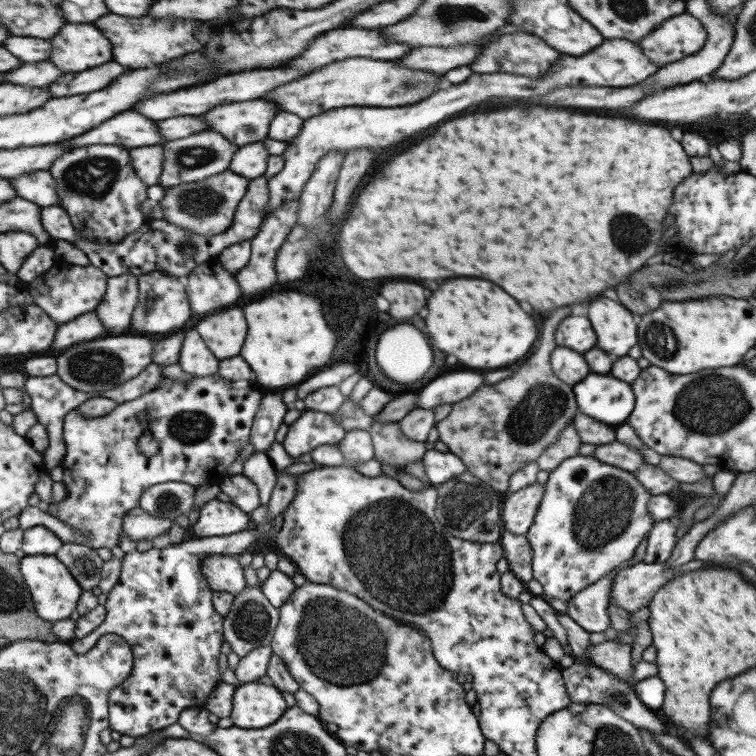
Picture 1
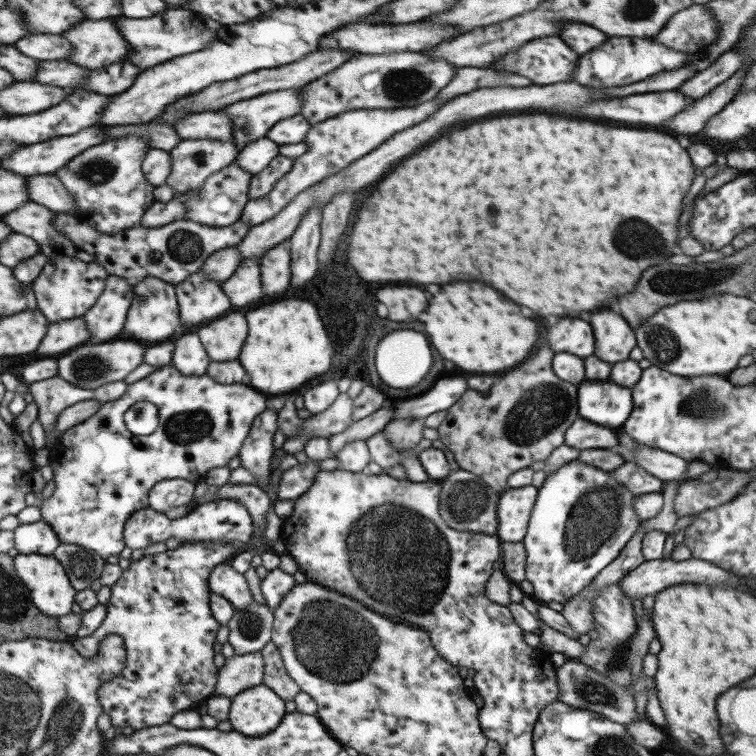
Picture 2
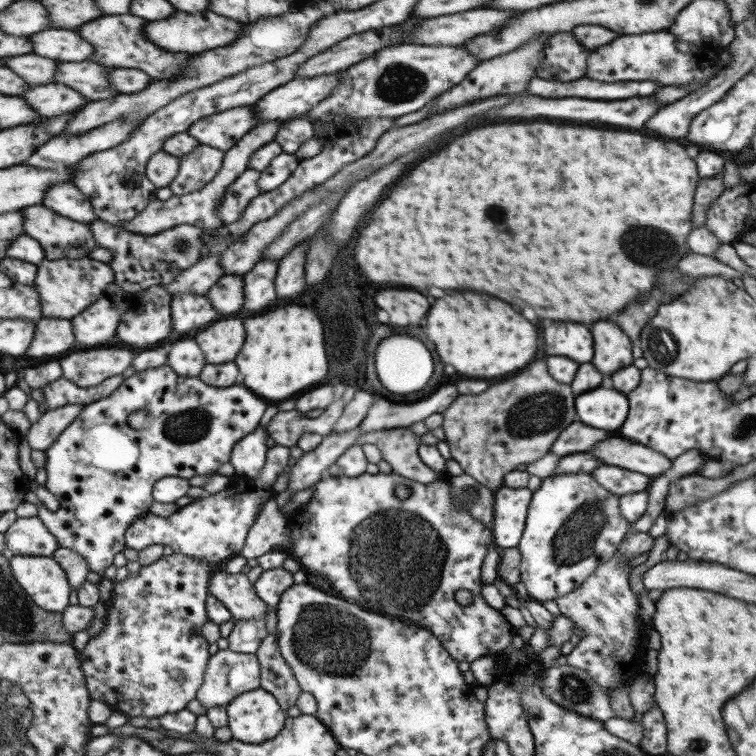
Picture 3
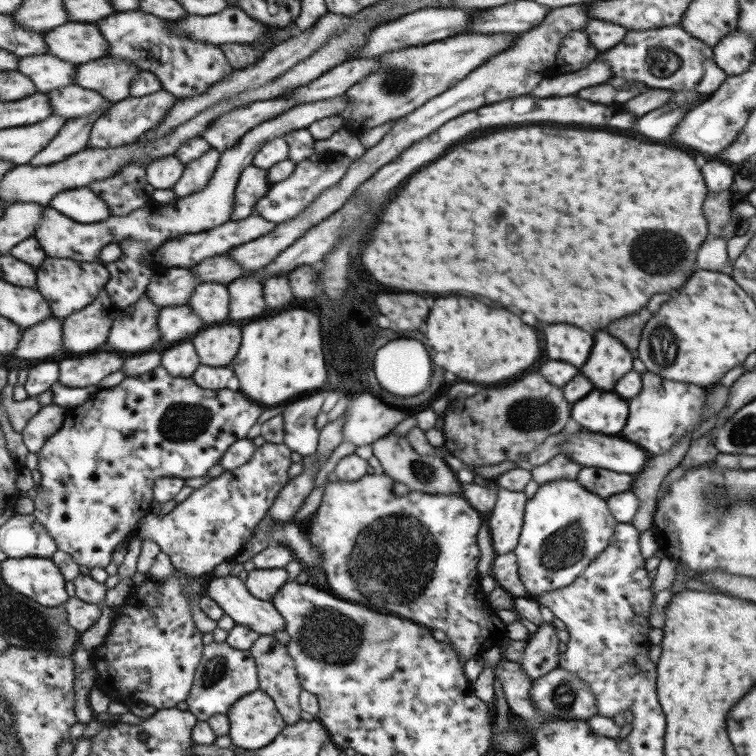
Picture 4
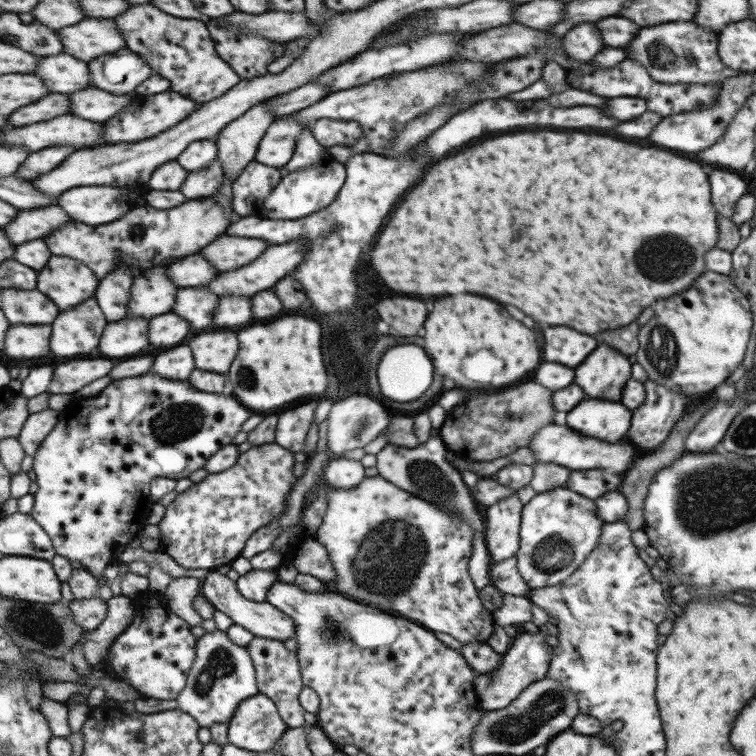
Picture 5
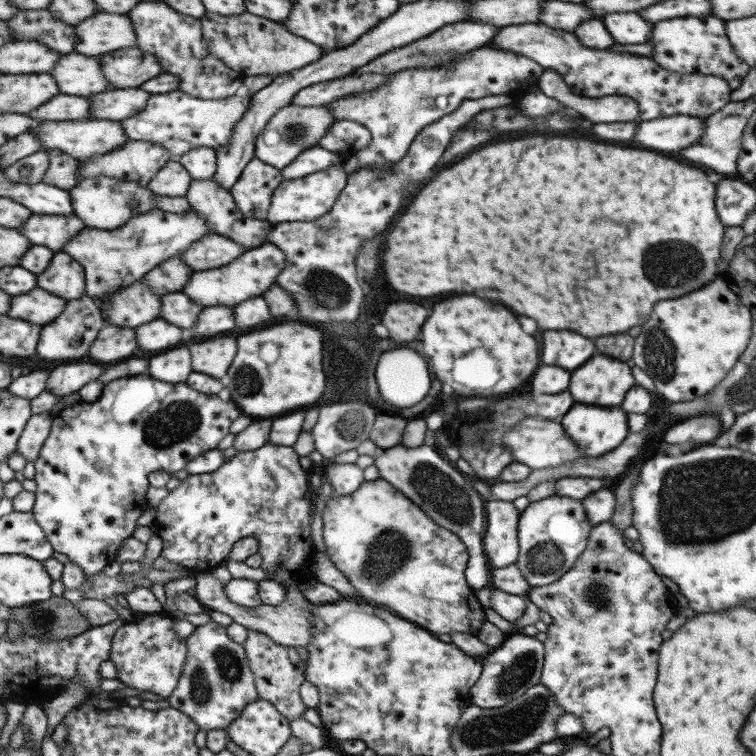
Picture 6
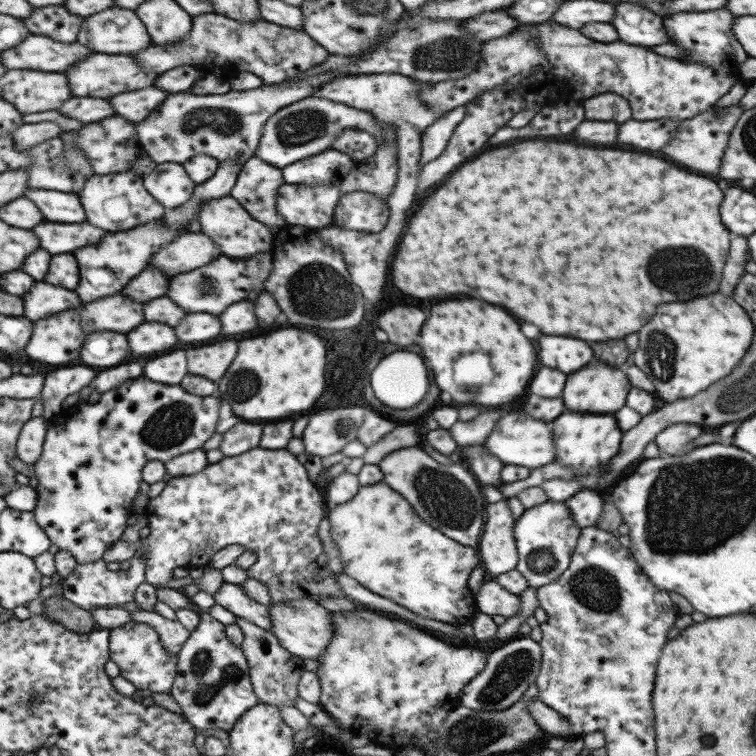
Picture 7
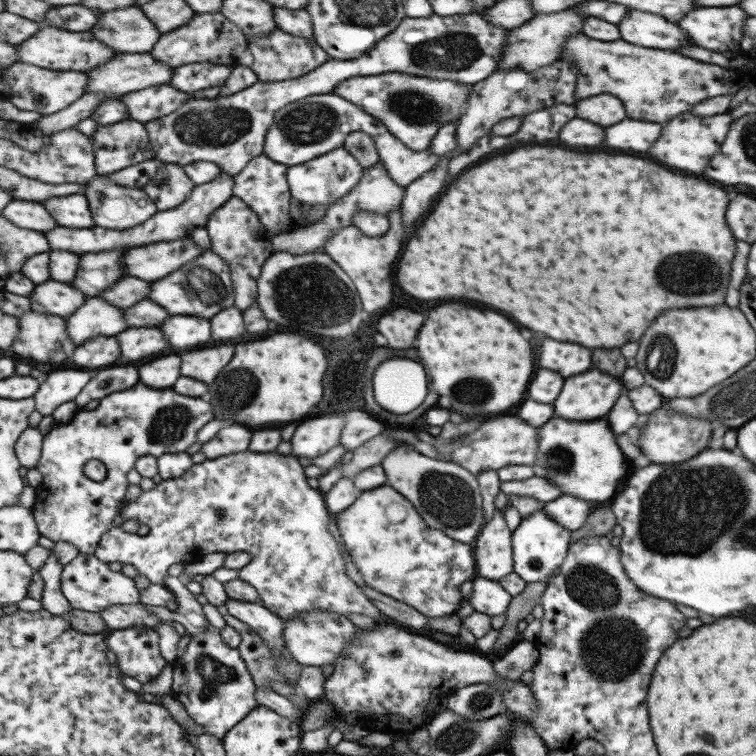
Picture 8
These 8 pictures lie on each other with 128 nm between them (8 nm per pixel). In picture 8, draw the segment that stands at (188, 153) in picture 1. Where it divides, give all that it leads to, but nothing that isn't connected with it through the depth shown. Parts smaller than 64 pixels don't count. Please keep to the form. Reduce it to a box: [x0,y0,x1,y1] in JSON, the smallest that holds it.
[203,197,272,311]

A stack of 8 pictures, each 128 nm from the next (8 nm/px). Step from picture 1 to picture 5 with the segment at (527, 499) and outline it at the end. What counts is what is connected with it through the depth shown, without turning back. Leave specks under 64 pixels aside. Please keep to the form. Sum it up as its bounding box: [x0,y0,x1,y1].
[484,496,522,562]

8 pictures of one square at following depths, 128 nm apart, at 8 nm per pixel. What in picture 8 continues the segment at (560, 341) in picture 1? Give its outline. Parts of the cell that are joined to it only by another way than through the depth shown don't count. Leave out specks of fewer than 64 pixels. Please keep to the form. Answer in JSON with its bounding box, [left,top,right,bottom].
[539,338,591,378]

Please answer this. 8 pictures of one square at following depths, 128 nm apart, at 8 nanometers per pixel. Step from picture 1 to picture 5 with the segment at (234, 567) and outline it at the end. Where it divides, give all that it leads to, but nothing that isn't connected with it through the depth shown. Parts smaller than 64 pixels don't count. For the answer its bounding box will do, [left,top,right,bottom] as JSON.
[201,570,294,642]

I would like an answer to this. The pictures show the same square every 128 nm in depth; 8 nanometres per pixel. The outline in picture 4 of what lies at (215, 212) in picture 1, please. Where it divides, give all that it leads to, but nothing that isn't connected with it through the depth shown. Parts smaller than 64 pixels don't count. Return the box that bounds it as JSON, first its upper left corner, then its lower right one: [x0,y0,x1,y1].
[230,164,268,220]

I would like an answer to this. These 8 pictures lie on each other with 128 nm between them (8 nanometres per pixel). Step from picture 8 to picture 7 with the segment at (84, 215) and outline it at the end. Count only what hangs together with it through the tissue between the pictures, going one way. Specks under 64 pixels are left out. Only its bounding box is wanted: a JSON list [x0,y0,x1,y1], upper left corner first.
[25,190,83,222]

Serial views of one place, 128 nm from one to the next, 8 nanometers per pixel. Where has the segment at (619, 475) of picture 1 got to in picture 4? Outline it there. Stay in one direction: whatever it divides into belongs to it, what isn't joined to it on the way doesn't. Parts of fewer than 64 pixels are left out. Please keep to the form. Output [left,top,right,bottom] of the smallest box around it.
[512,479,617,597]

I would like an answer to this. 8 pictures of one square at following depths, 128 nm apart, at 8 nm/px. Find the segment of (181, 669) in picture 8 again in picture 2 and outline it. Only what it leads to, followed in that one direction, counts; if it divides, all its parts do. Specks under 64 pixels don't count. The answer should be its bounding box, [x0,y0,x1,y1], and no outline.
[212,651,263,698]

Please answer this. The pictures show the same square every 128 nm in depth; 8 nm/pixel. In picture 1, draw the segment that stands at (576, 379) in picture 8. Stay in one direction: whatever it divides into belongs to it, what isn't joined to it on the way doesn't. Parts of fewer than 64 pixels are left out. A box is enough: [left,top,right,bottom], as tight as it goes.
[587,298,636,360]

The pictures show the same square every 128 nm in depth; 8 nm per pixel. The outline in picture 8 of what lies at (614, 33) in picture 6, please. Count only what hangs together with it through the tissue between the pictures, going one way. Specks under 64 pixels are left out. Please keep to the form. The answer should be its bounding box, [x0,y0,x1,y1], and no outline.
[617,10,689,50]

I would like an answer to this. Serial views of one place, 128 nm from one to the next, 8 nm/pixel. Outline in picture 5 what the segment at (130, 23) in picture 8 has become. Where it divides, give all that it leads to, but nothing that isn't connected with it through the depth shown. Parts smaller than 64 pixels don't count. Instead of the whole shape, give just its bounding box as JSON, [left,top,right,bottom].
[57,18,124,60]

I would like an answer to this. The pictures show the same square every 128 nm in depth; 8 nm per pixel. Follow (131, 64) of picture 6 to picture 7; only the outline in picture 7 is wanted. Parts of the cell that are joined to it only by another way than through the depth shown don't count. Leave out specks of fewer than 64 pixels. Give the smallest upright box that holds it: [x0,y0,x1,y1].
[130,12,329,85]

